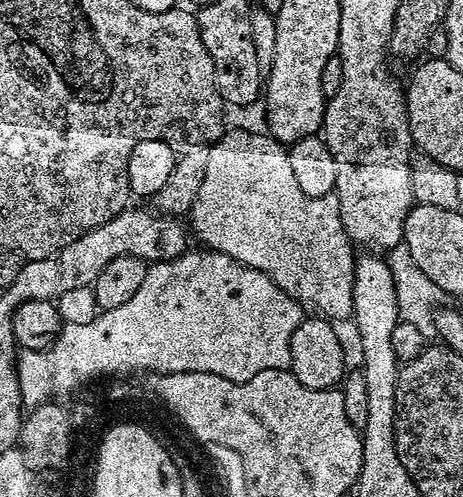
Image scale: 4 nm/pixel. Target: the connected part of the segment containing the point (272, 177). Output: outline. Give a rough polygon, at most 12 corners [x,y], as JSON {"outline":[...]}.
{"outline":[[228,129],[191,234],[332,321],[357,256],[288,147]]}

